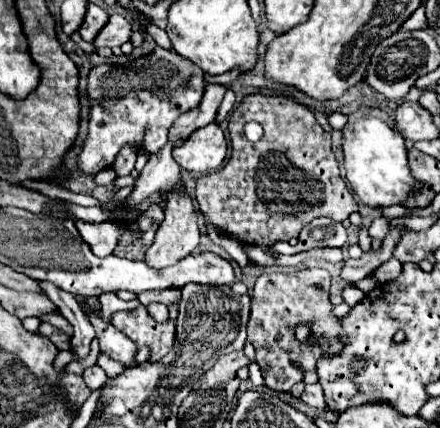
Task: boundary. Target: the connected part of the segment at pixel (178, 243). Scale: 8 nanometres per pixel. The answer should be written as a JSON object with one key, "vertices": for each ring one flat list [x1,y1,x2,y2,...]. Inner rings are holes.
{"vertices":[[168,194,164,214,166,218,162,220,154,236,154,244,148,248,144,258,144,262,154,270,180,262,200,244,196,212,188,194]]}

